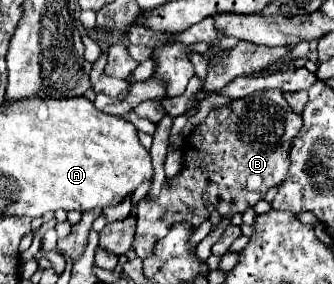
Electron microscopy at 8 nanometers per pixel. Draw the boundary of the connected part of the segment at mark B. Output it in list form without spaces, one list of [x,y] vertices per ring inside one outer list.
[[[259,91],[235,99],[231,107],[211,111],[205,123],[187,137],[183,173],[171,179],[171,189],[165,187],[155,201],[139,201],[133,239],[137,257],[149,257],[153,245],[165,237],[173,221],[189,221],[193,227],[199,227],[209,219],[205,201],[211,201],[221,217],[231,217],[253,207],[271,187],[281,185],[289,171],[291,141],[301,125],[301,115],[295,115],[289,109],[281,91]]]

